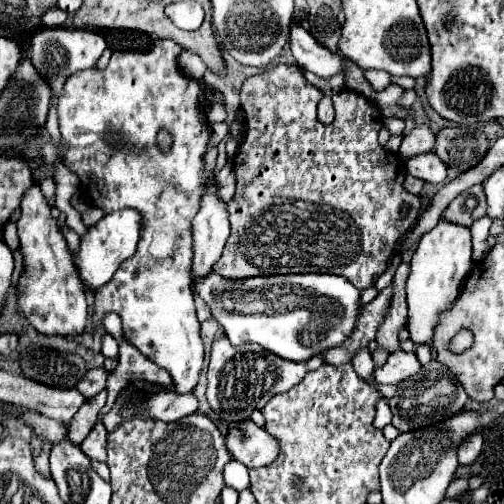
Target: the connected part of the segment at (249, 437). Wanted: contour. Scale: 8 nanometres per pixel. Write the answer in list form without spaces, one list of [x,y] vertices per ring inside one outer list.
[[[253,420],[237,422],[229,428],[225,444],[237,462],[243,462],[247,468],[269,466],[277,458],[277,440],[255,426]]]

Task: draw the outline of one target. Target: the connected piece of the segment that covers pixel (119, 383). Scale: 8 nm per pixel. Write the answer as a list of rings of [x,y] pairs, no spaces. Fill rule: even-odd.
[[[125,342],[119,346],[117,368],[107,378],[109,396],[107,396],[106,404],[98,415],[97,422],[101,423],[103,415],[110,411],[113,406],[113,398],[135,380],[145,380],[145,382],[159,384],[159,386],[171,384],[169,372],[165,368],[161,368],[155,362],[151,362],[149,358],[141,356],[141,352],[137,352],[137,348],[133,348],[129,342]]]

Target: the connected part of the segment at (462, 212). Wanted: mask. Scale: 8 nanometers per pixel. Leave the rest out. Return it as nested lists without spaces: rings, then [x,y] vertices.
[[[481,184],[465,190],[459,194],[443,212],[443,220],[451,224],[461,224],[465,228],[471,228],[475,220],[485,216],[485,194],[481,192]]]

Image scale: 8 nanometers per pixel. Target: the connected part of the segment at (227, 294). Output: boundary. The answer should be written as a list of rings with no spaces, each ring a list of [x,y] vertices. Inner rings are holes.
[[[209,274],[205,280],[201,280],[201,284],[195,284],[195,292],[207,302],[213,318],[223,328],[233,346],[253,342],[291,362],[305,362],[311,356],[319,356],[331,346],[339,346],[353,330],[357,312],[361,310],[359,290],[353,288],[353,284],[349,284],[343,276],[335,274],[271,274],[241,280]]]

